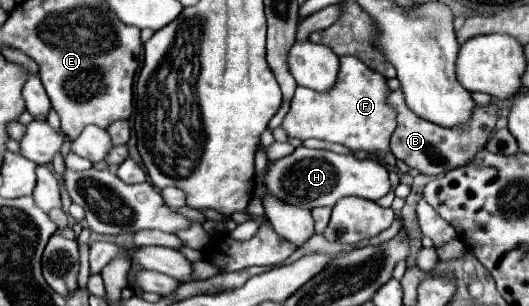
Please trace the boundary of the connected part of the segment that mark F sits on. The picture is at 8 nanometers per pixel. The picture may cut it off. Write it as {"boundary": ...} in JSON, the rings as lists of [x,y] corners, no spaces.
{"boundary":[[[342,56],[340,72],[332,90],[314,92],[310,88],[296,88],[290,110],[282,120],[282,128],[290,138],[318,138],[326,142],[336,142],[354,152],[364,150],[366,154],[376,156],[388,166],[394,166],[396,158],[390,152],[390,136],[396,128],[398,112],[394,106],[388,106],[388,94],[390,88],[384,76],[370,70],[354,56]]]}

